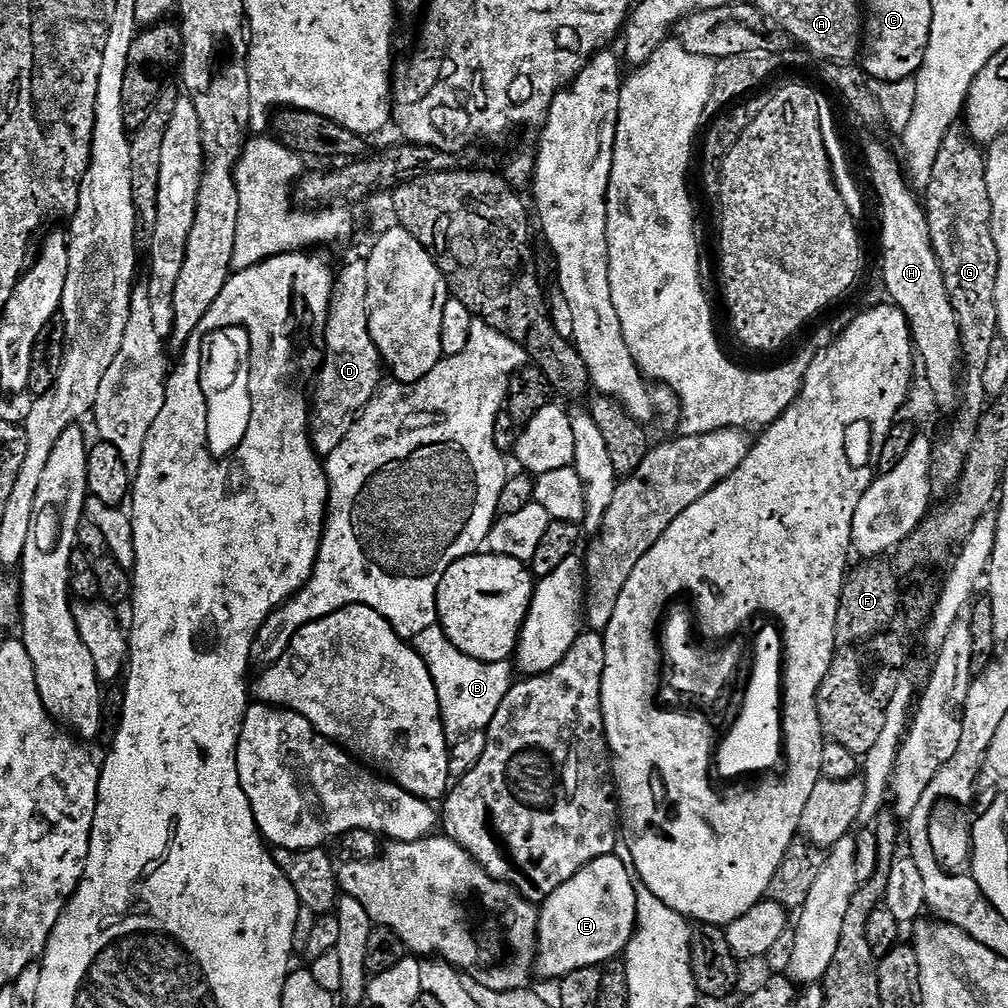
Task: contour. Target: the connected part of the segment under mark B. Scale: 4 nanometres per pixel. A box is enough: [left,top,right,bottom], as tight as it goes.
[414,623,513,742]

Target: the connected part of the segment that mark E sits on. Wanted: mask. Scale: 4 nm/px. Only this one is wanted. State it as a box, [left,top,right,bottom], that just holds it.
[536,855,636,981]

